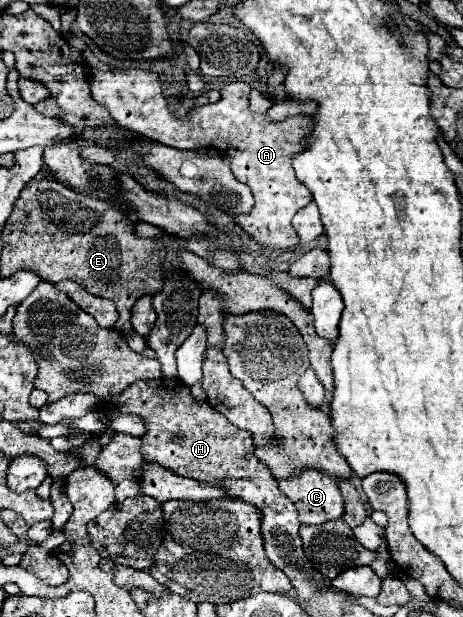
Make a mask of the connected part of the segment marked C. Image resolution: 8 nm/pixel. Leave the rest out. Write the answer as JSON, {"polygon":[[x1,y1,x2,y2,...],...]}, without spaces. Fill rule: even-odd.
{"polygon":[[309,470,279,484,281,492,295,504,301,524,323,524,343,516,339,486,327,474]]}

